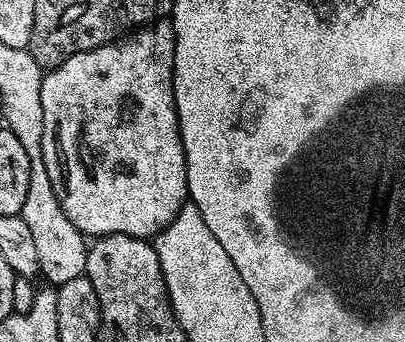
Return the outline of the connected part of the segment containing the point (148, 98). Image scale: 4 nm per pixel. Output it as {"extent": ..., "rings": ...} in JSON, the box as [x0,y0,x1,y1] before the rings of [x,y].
{"extent":[41,19,188,239],"rings":[[[157,19],[119,39],[110,41],[106,45],[99,45],[96,49],[88,49],[85,53],[70,55],[60,65],[47,70],[41,79],[42,114],[45,120],[42,130],[42,159],[45,160],[46,172],[50,177],[50,184],[54,195],[61,205],[65,217],[83,235],[95,239],[109,237],[117,233],[127,237],[155,238],[161,229],[165,229],[176,217],[180,206],[185,204],[188,197],[188,180],[186,179],[186,159],[180,138],[180,124],[176,114],[176,100],[172,90],[172,60],[174,59],[174,43],[176,36],[172,30],[171,20]]]}

